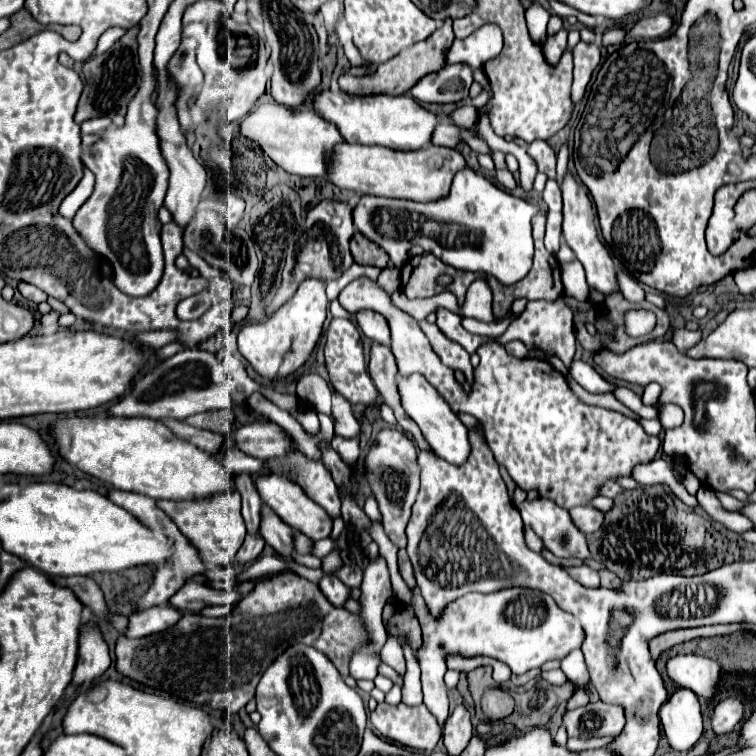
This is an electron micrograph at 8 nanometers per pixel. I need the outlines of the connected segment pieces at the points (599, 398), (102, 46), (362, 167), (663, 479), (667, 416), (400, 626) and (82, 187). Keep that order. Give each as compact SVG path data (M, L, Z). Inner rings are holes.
M566 376L566 378L568 378L570 388L574 390L574 394L576 394L582 402L586 402L586 404L596 404L596 406L604 406L604 408L610 408L610 410L618 410L618 412L624 414L624 416L630 416L630 418L634 418L634 420L640 420L640 416L638 416L636 412L632 412L630 408L626 408L612 393L591 394L590 392L586 392L584 388L580 388L570 376Z
M110 28L110 30L106 30L106 32L102 34L102 38L98 40L96 52L106 52L106 50L110 50L122 36L124 36L124 30L122 30L122 28Z
M340 144L336 148L328 180L338 188L348 188L360 194L406 198L412 202L434 202L450 194L450 184L456 172L466 168L466 160L458 150L430 144L420 152L396 152L384 146L362 146L362 144Z
M662 458L654 460L652 464L640 464L640 466L636 466L636 472L632 472L632 476L634 476L634 480L638 480L638 482L644 484L644 486L664 484L664 486L668 486L668 488L672 490L672 494L674 494L678 500L682 500L686 506L690 506L690 508L696 508L696 506L698 506L698 500L696 500L692 494L688 494L688 490L684 488L684 484L678 482L678 478L674 476L670 464L664 462Z
M658 404L658 418L660 418L664 430L668 430L668 428L676 428L682 424L684 412L676 404Z
M414 588L414 594L416 596L410 604L396 602L396 614L390 620L390 632L396 634L398 640L402 640L402 636L410 636L414 654L422 668L424 704L436 716L440 726L444 726L448 718L448 698L444 690L446 652L466 656L490 656L506 662L514 674L524 674L532 668L540 668L548 660L562 660L566 656L560 664L570 682L578 688L590 682L584 654L582 650L576 650L582 648L586 632L580 626L578 618L562 610L548 594L532 588L506 588L492 594L472 592L448 604L440 620L434 620L430 616L424 598L418 594L418 588ZM412 612L416 620L412 620Z
M84 170L84 176L78 182L78 186L62 200L58 214L64 218L72 218L76 214L76 210L80 208L80 204L84 204L84 200L92 194L92 188L94 188L94 176L92 176L92 172Z

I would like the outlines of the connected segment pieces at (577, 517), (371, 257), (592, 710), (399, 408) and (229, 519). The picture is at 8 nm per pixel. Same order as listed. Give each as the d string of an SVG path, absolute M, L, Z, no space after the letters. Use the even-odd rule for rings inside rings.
M576 506L570 510L570 516L572 516L574 524L580 530L584 530L586 534L596 532L596 528L600 528L602 520L604 520L604 512L594 506Z
M356 232L350 240L350 252L356 260L356 264L368 264L368 266L378 266L378 268L386 268L390 258L388 254L374 242L370 242L368 238L364 238L360 232Z
M598 700L596 704L586 704L582 708L570 710L564 716L564 726L568 736L618 736L626 724L626 714L622 706L606 704Z
M372 344L372 350L370 350L370 376L382 396L382 402L388 404L392 410L394 410L394 416L398 420L398 424L402 426L402 430L410 432L416 446L424 452L432 452L430 444L424 440L420 428L416 422L412 422L412 418L406 414L404 406L402 406L402 400L400 400L400 392L398 392L398 384L396 384L396 374L398 374L398 368L396 368L396 360L392 356L392 350L388 346L380 346L380 344Z
M237 491L232 494L210 496L204 500L158 500L158 506L174 520L178 530L190 540L190 544L198 550L200 558L206 564L228 566L234 560L246 536L244 518L240 514L240 494Z

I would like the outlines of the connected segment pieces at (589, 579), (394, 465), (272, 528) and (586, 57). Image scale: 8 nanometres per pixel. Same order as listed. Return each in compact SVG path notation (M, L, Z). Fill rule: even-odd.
M580 566L580 568L568 568L568 574L578 580L582 586L588 588L600 588L600 574L598 570L592 570L590 566Z
M382 430L374 442L374 446L370 448L368 456L366 456L366 478L372 486L372 492L378 500L380 512L382 512L382 526L386 530L386 536L392 540L392 544L396 544L398 548L406 548L406 534L404 528L408 524L410 518L410 508L416 500L418 488L420 488L420 468L416 464L416 446L414 442L400 430Z
M268 506L262 508L260 528L266 544L270 544L280 556L294 556L294 530L288 524L284 524Z
M578 42L574 46L574 82L572 82L572 104L578 104L584 96L586 84L590 82L590 76L594 68L600 64L600 46Z

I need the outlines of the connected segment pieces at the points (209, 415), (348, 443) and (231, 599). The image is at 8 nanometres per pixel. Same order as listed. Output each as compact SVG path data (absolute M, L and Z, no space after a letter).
M214 410L214 412L200 412L194 416L184 418L186 424L210 432L220 432L220 434L230 434L230 418L234 418L232 410Z
M334 436L332 440L332 448L342 456L342 460L346 464L352 464L358 454L360 454L360 448L358 448L358 438L352 438L352 440L346 440L346 438L340 438L340 436Z
M186 582L184 588L180 588L172 598L170 606L182 610L182 612L198 612L204 606L212 604L224 604L224 606L234 606L242 596L236 592L222 592L216 588L210 588L206 584L198 582Z

